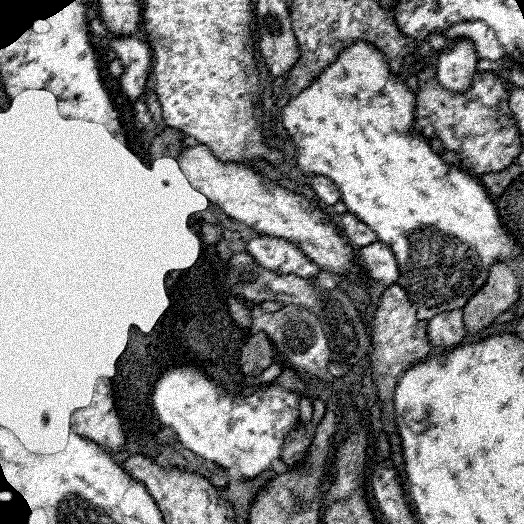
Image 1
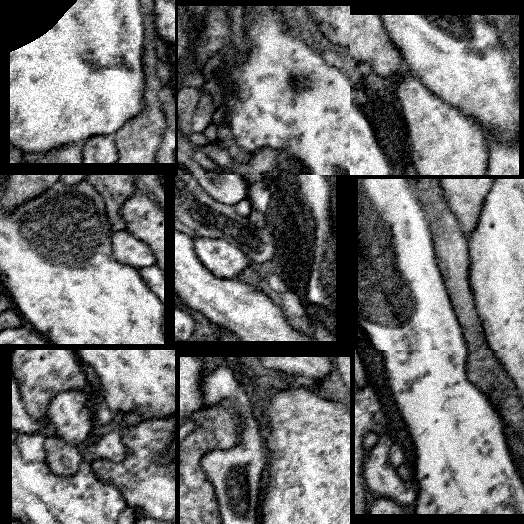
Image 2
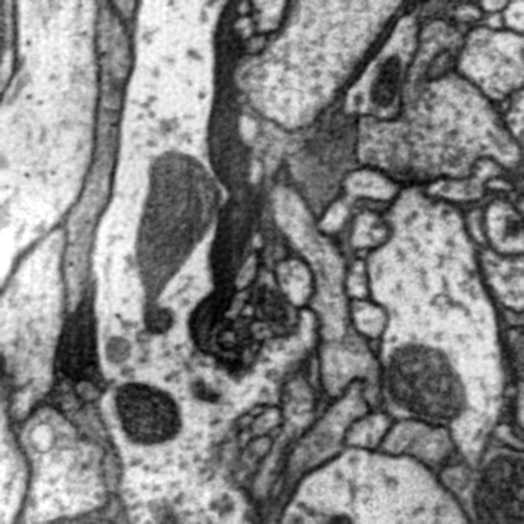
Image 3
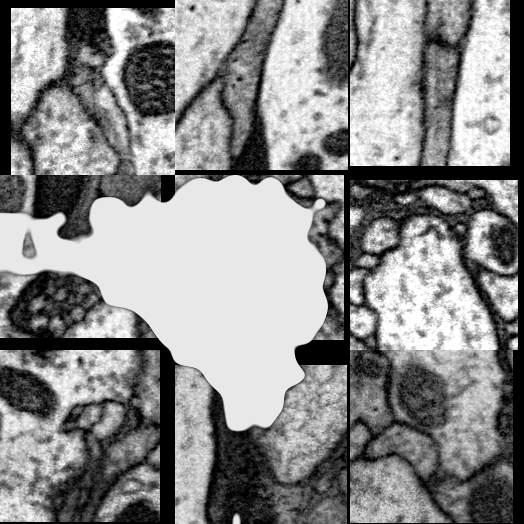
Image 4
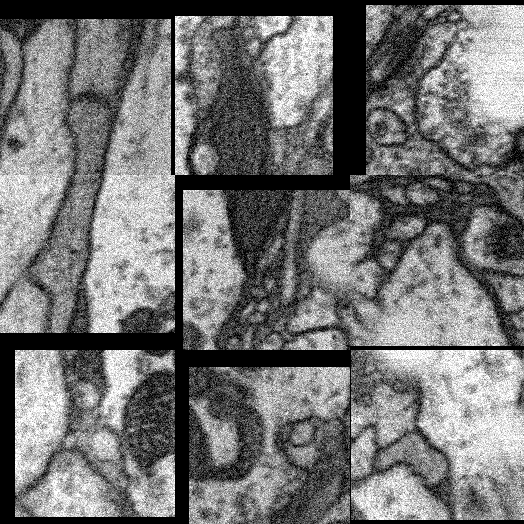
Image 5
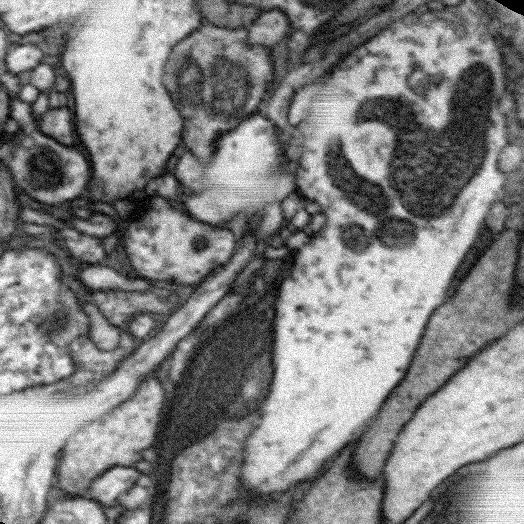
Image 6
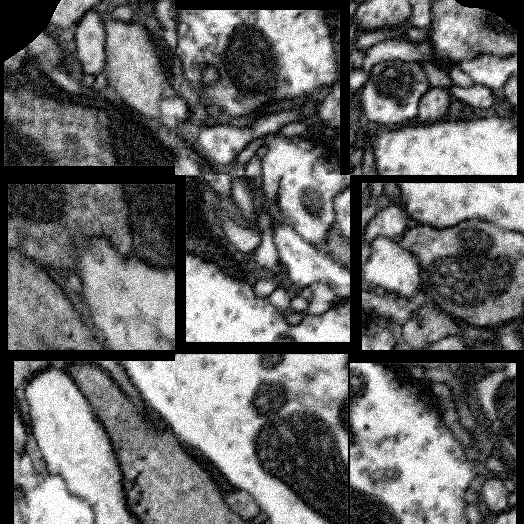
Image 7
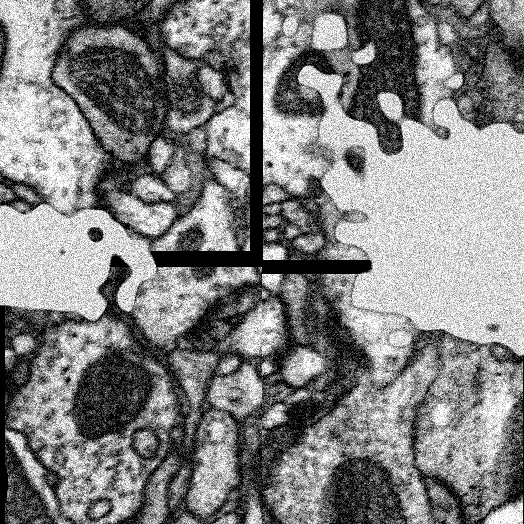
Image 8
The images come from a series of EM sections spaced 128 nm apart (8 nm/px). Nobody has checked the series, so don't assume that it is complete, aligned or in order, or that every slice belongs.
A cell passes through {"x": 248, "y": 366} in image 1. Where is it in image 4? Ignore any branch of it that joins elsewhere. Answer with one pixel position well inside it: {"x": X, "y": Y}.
{"x": 39, "y": 324}

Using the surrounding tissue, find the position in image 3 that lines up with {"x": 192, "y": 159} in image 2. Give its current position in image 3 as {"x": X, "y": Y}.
{"x": 278, "y": 392}

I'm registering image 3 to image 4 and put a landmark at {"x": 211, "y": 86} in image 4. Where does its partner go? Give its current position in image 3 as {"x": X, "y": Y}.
{"x": 38, "y": 266}

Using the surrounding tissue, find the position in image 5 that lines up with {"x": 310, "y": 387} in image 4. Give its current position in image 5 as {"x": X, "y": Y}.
{"x": 297, "y": 38}

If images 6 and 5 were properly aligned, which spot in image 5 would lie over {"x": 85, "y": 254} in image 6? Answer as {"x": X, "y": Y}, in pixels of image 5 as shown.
{"x": 424, "y": 189}

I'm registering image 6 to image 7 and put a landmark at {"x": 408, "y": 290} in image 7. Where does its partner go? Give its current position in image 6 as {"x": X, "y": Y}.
{"x": 249, "y": 128}

